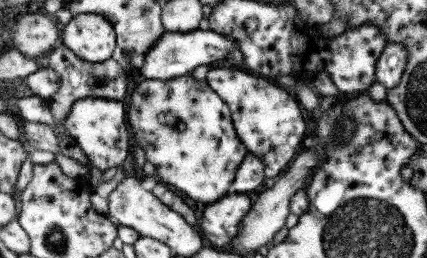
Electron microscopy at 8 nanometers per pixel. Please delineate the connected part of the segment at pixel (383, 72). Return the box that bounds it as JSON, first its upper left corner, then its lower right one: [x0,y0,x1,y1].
[375,44,406,89]

